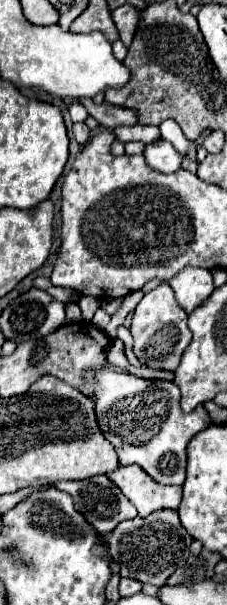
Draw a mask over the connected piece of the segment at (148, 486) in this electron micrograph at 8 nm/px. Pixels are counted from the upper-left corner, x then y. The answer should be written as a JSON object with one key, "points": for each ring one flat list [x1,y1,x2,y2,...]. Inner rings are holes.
{"points":[[131,464,117,468,107,474,107,478,121,488,121,492,137,508,139,516,149,516,161,508,177,508,181,502,181,486,165,486,149,478,141,466]]}

